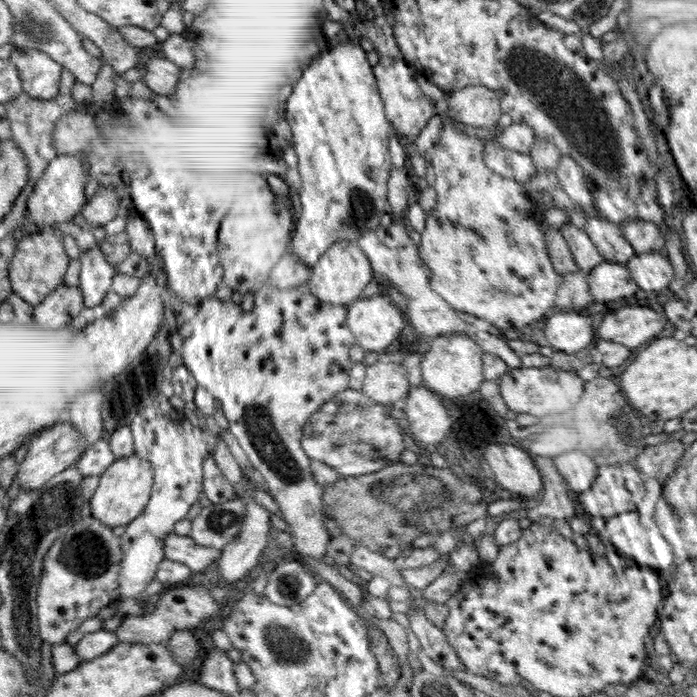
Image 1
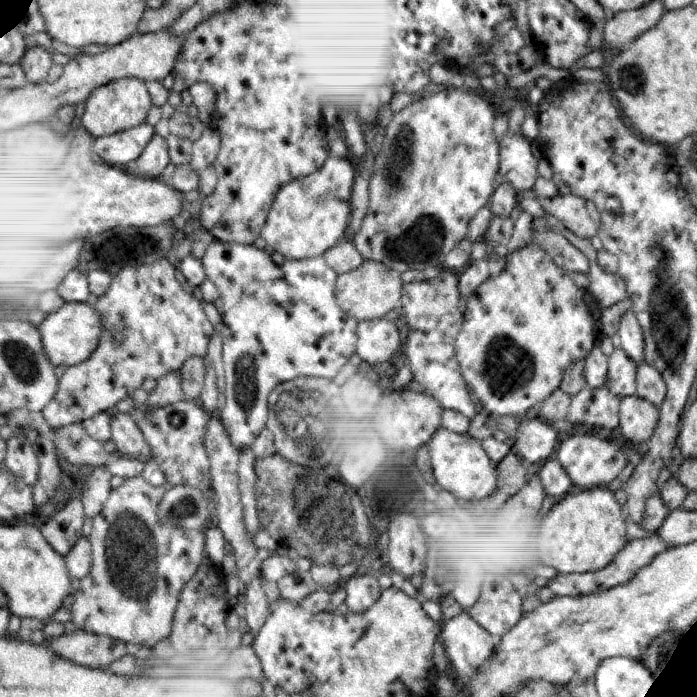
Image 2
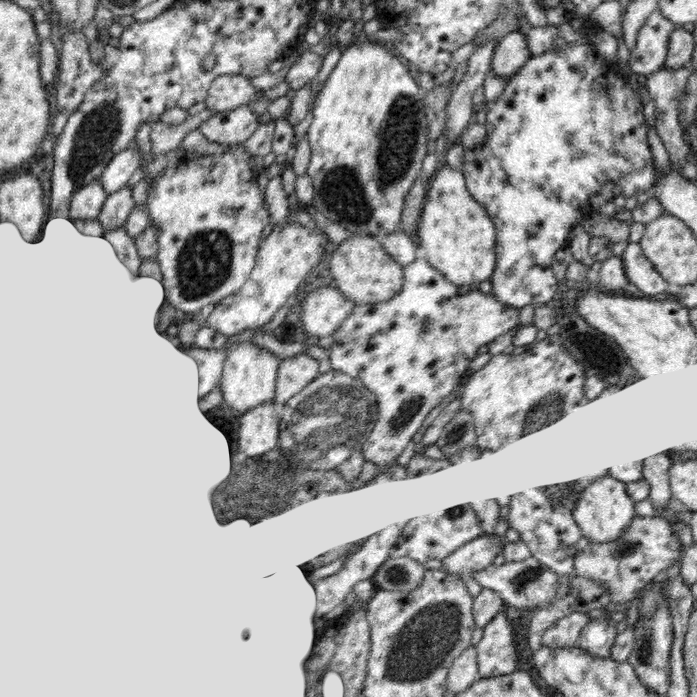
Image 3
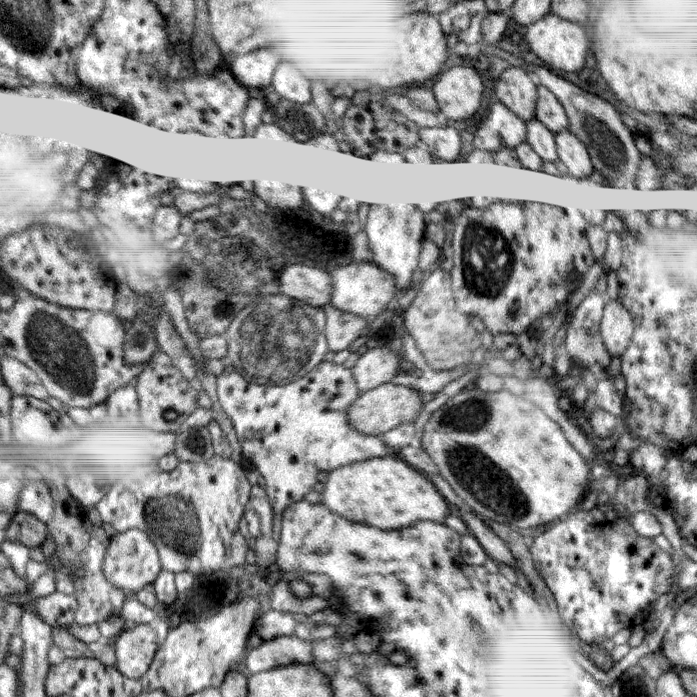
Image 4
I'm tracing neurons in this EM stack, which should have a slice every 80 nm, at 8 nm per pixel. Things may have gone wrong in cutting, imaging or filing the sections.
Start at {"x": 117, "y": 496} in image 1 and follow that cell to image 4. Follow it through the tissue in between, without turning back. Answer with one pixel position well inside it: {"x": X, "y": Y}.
{"x": 131, "y": 561}

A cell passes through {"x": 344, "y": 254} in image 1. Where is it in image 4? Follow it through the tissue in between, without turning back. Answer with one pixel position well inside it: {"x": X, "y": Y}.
{"x": 382, "y": 406}

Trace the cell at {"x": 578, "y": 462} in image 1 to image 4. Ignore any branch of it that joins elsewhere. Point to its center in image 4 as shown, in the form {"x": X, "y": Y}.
{"x": 291, "y": 85}

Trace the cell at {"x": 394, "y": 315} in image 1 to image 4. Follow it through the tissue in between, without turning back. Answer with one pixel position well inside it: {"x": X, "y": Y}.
{"x": 375, "y": 367}

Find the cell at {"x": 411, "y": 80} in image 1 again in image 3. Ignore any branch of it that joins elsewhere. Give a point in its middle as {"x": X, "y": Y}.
{"x": 307, "y": 66}

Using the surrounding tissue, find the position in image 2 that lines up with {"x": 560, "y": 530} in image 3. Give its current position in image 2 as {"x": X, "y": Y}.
{"x": 81, "y": 378}

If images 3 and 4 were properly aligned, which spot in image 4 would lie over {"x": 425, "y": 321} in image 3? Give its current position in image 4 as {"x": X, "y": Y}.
{"x": 314, "y": 435}

